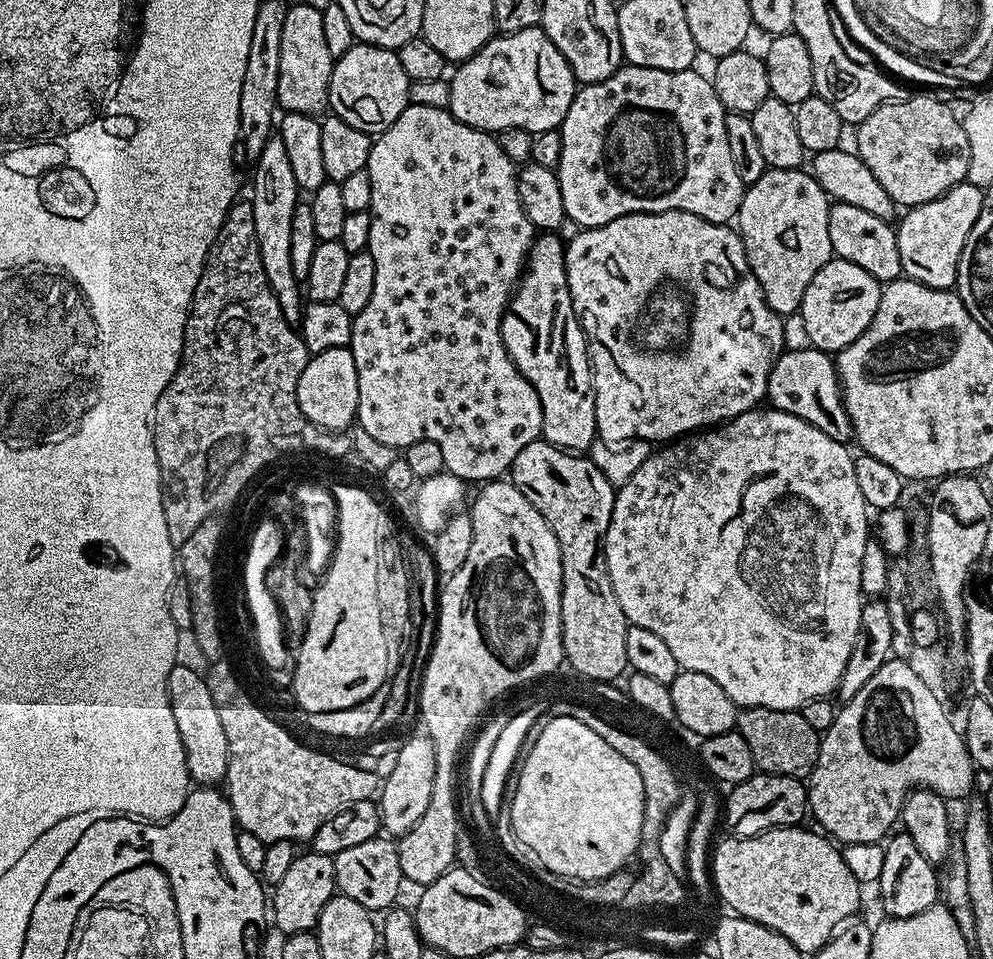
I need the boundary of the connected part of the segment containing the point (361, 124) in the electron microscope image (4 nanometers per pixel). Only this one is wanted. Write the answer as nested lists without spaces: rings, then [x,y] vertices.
[[[370,44],[353,47],[346,58],[342,58],[332,74],[332,112],[341,116],[350,126],[358,126],[358,130],[366,130],[373,134],[385,132],[396,121],[398,114],[410,102],[408,99],[409,80],[402,74],[402,66],[398,66],[395,51],[387,48],[373,48]]]

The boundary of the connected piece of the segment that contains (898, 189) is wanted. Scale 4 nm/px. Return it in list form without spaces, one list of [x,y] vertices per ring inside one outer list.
[[[911,96],[903,100],[889,100],[887,104],[878,106],[876,113],[862,125],[858,151],[860,163],[870,170],[870,175],[886,189],[892,201],[905,209],[934,202],[934,198],[965,183],[970,166],[970,143],[967,142],[961,117],[956,117],[936,96]]]

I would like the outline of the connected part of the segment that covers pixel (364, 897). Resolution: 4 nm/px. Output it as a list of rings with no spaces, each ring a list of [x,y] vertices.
[[[387,835],[370,838],[370,842],[345,844],[331,853],[335,895],[341,900],[354,902],[358,910],[369,914],[383,913],[393,903],[392,899],[402,889],[398,874],[396,845]]]

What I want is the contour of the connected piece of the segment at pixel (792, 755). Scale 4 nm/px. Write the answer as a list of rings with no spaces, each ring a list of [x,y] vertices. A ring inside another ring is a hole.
[[[746,708],[740,713],[738,735],[754,753],[754,762],[761,772],[790,774],[807,778],[818,766],[821,737],[810,726],[806,726],[799,711],[783,712],[765,708]]]

